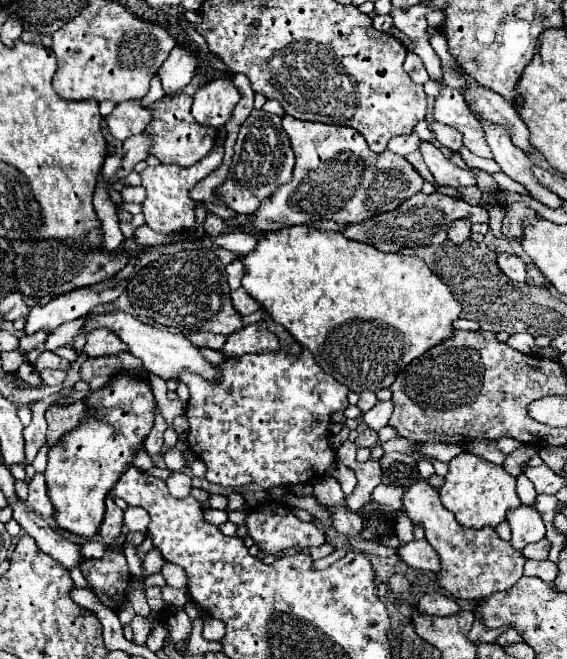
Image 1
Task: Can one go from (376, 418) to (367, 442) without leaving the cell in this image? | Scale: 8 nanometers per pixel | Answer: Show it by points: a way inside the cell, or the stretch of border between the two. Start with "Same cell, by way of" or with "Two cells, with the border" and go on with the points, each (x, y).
Two cells, with the border (363, 415), (364, 422), (372, 430), (377, 431)

